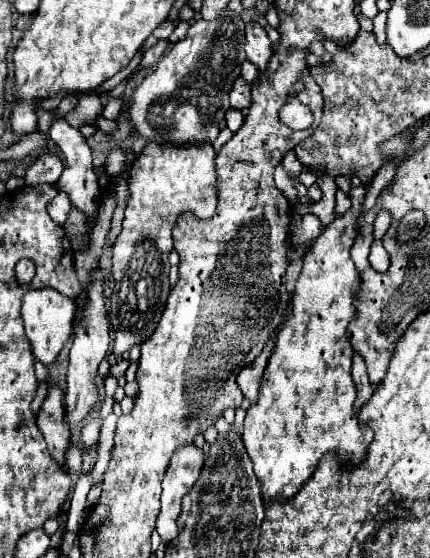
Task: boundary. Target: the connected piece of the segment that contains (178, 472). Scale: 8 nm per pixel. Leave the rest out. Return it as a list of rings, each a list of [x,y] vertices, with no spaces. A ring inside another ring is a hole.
[[[184,446],[178,450],[166,468],[164,480],[162,480],[162,508],[156,520],[156,530],[162,538],[162,542],[172,542],[174,536],[178,536],[178,516],[180,516],[180,504],[184,494],[190,492],[190,488],[200,478],[200,470],[204,466],[204,452],[200,448]]]

